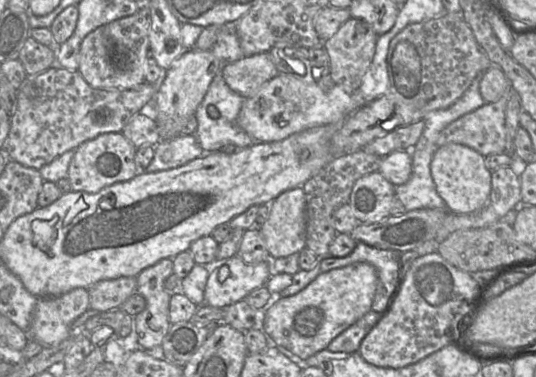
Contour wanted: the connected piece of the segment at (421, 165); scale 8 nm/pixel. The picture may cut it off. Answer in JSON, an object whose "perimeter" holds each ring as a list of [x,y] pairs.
{"perimeter":[[[485,71],[480,72],[477,77],[474,78],[471,85],[464,92],[464,94],[457,99],[451,106],[446,109],[434,110],[429,112],[424,118],[425,127],[421,137],[416,145],[411,149],[412,155],[412,173],[409,180],[402,185],[395,186],[395,195],[407,211],[415,209],[447,209],[445,201],[440,197],[436,190],[435,183],[433,181],[430,164],[435,151],[439,148],[436,142],[440,133],[453,121],[468,114],[483,105],[486,104],[484,99],[480,95],[479,85],[484,76]]]}

